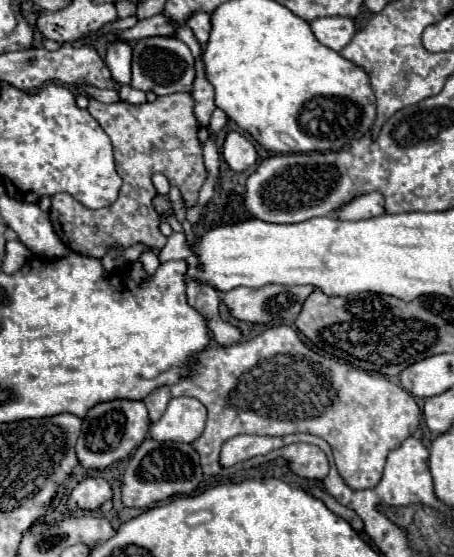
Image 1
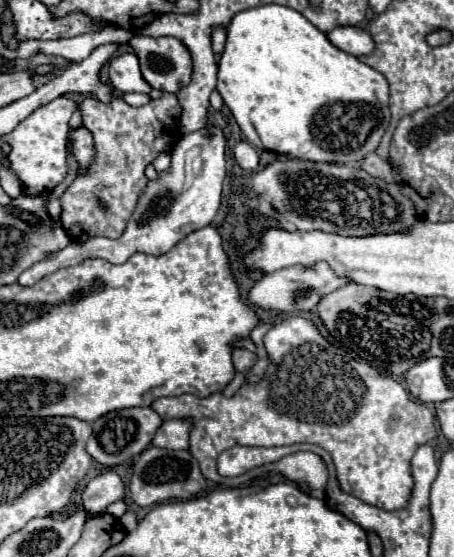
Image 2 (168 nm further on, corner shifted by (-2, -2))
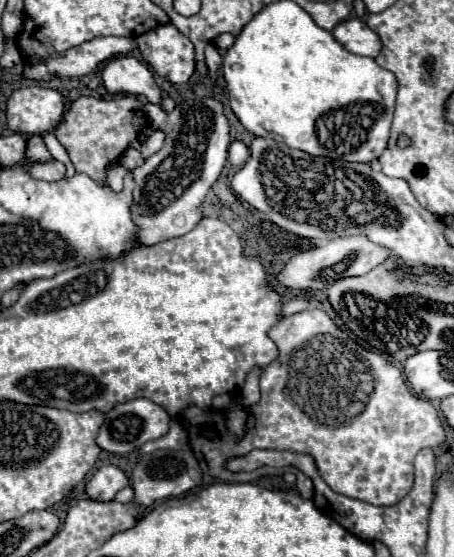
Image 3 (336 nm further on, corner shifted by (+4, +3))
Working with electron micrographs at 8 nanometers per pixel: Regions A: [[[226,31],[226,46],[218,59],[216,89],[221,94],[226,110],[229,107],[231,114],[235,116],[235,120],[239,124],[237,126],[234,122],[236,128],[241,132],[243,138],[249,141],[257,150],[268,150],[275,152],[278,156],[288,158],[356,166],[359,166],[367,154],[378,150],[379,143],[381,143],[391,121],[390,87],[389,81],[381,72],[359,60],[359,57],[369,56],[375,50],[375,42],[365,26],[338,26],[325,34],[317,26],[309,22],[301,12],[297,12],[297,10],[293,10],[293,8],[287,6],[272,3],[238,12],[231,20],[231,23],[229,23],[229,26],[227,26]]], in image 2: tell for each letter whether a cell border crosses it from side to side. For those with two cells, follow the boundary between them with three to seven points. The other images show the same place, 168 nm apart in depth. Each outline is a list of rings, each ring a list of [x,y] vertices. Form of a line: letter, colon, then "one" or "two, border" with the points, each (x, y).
A: two, border (327, 34), (328, 38), (337, 47), (358, 57)

